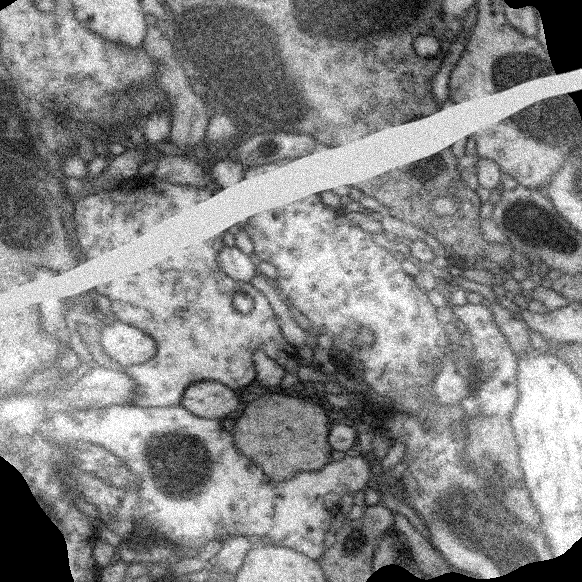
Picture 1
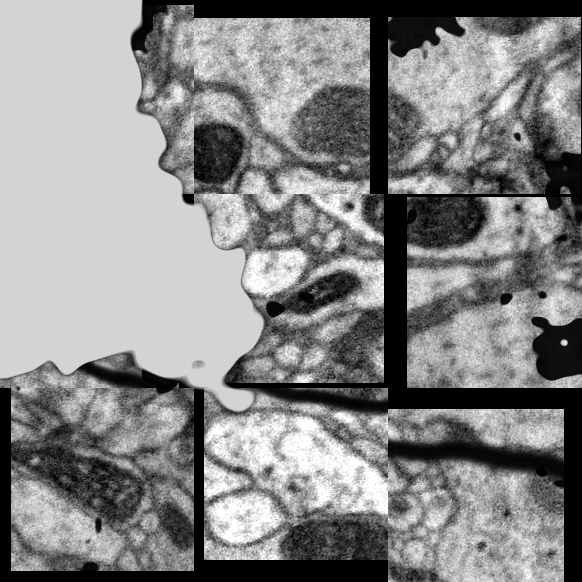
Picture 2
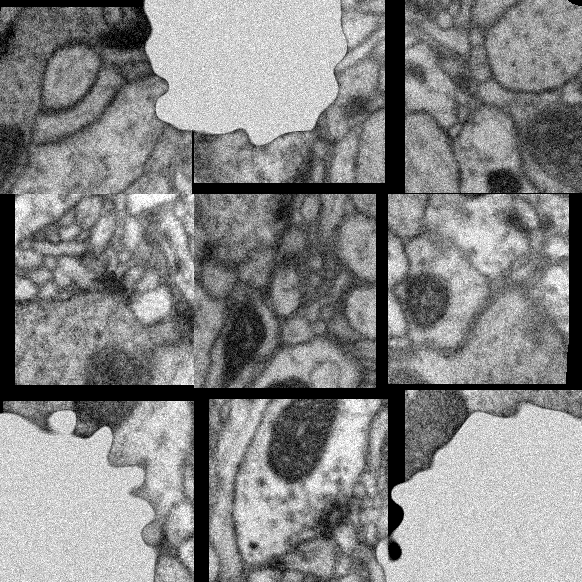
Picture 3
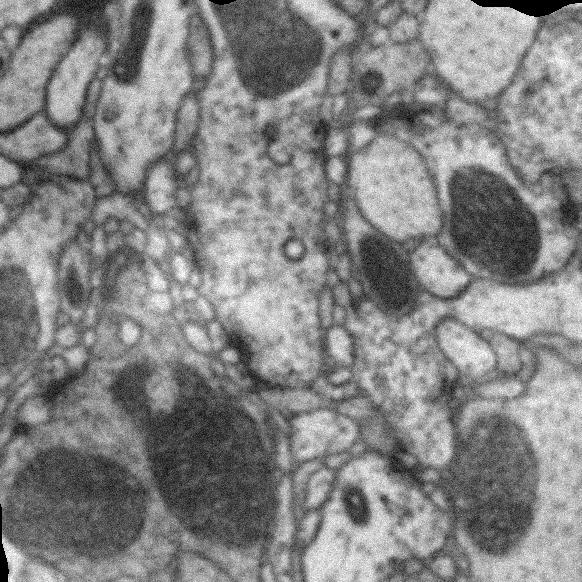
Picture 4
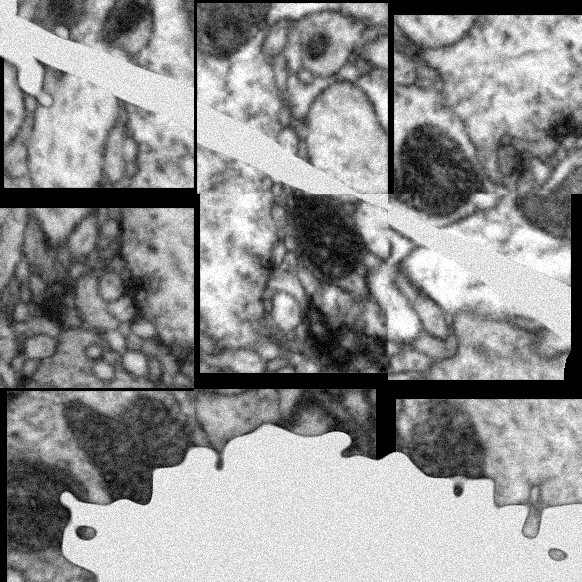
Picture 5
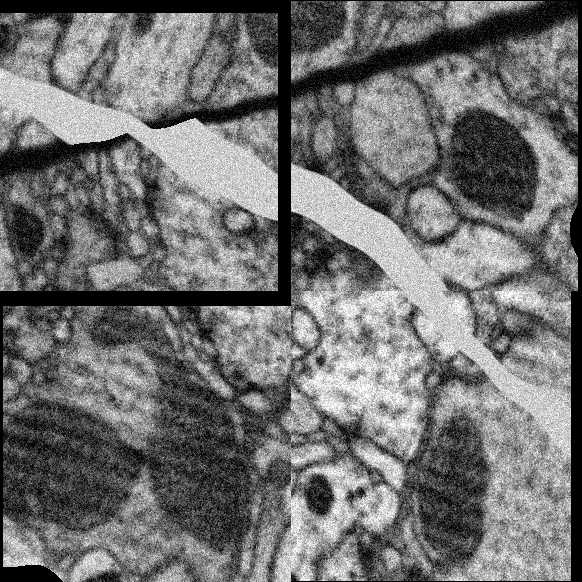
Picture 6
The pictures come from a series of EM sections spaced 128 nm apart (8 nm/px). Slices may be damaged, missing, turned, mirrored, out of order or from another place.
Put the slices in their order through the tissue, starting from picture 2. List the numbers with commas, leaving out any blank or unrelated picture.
2, 3, 5, 4, 6, 1

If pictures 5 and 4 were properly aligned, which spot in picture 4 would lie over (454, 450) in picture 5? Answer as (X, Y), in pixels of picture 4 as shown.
(505, 455)

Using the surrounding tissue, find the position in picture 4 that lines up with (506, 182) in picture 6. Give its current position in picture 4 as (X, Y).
(504, 246)

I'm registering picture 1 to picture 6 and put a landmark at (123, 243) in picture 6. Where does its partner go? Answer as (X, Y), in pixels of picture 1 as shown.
(436, 252)

